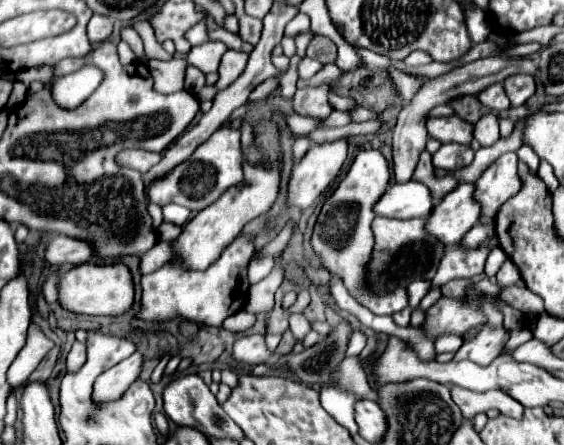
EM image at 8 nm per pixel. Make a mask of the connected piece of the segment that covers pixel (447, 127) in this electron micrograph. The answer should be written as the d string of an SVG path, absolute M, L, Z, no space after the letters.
M449 116L449 118L427 118L427 132L431 138L439 140L441 144L445 142L459 142L459 144L469 144L473 138L473 126L459 116Z

